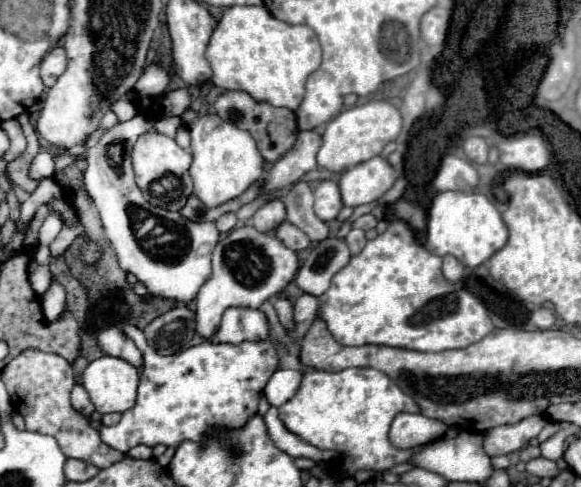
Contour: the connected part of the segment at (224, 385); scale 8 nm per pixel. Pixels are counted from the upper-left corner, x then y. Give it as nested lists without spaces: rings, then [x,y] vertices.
[[[118,320],[116,324],[134,340],[144,356],[136,406],[124,412],[118,424],[100,428],[102,440],[124,454],[138,444],[178,446],[184,440],[204,442],[212,426],[244,426],[256,414],[260,392],[278,368],[278,350],[268,340],[240,342],[236,346],[206,340],[184,352],[160,356],[148,346],[142,330],[126,320]]]

